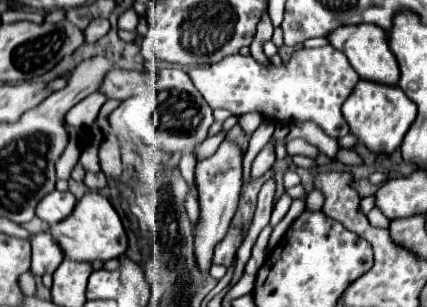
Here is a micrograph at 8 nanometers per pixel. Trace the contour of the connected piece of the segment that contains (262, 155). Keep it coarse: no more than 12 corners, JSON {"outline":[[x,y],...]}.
{"outline":[[268,145],[258,153],[252,165],[254,179],[272,167],[274,145]]}

